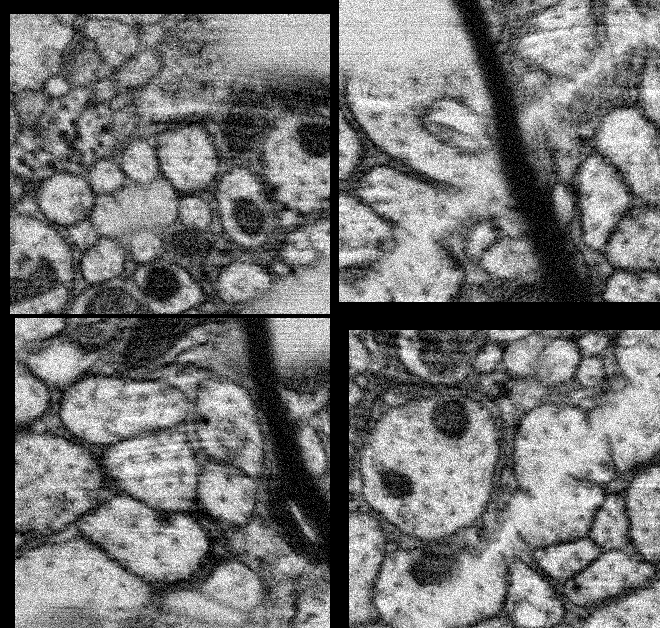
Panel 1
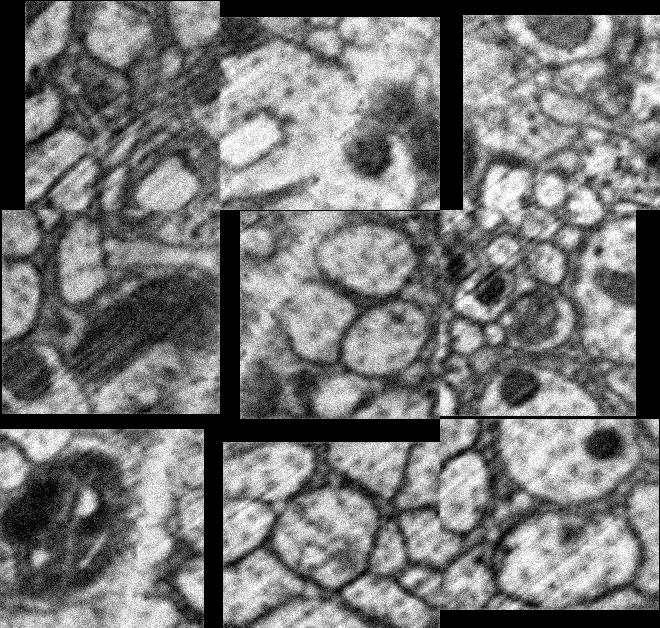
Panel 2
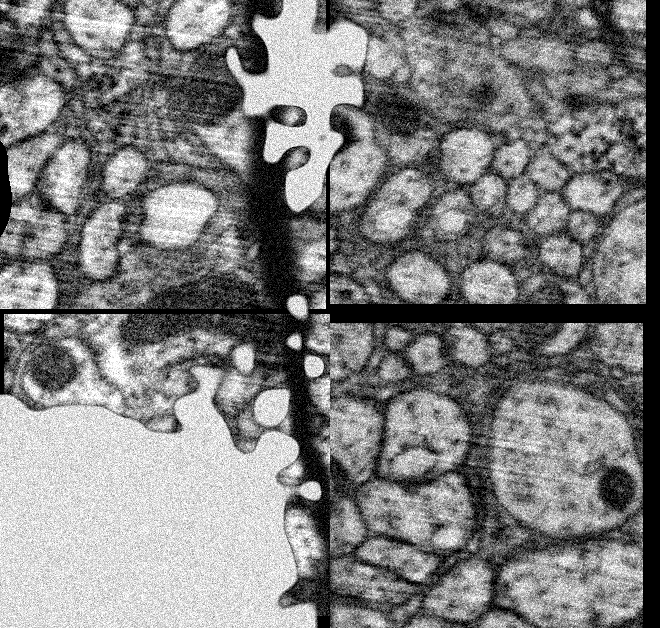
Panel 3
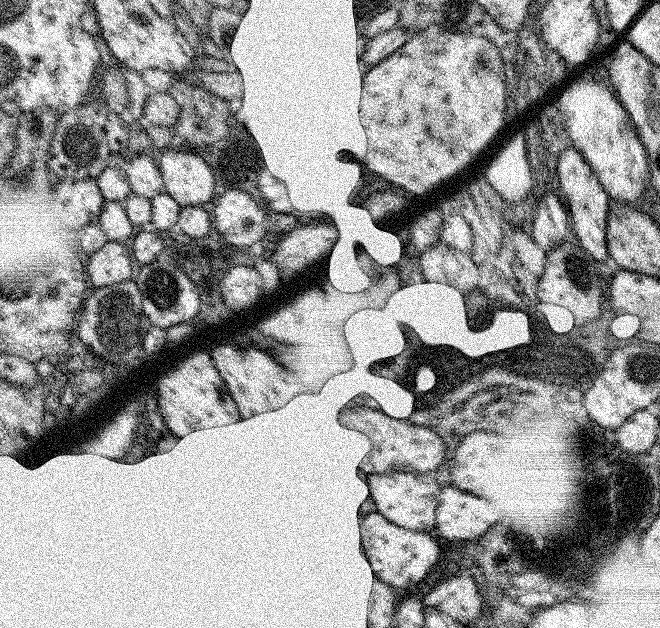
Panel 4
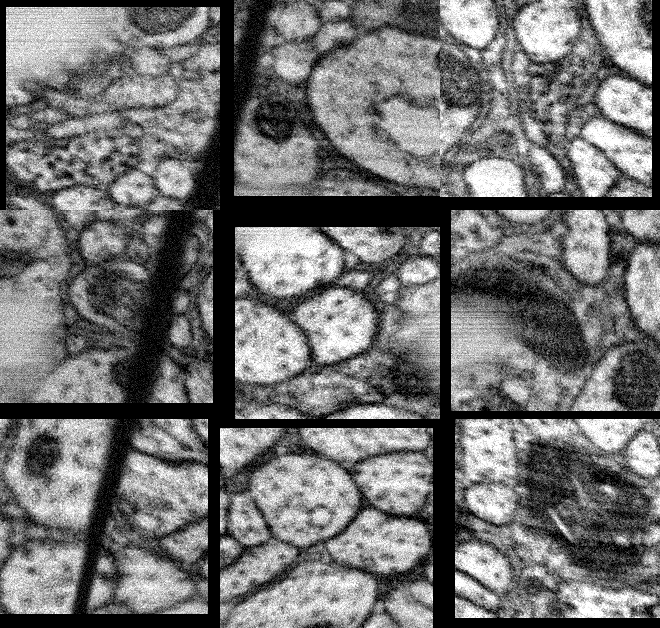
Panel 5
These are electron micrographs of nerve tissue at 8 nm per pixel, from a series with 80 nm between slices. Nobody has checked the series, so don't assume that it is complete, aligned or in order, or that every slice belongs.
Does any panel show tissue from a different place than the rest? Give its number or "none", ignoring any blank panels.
none

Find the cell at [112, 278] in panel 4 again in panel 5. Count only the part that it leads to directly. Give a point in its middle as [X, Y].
[105, 240]

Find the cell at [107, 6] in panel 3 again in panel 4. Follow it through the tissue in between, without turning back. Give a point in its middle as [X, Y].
[569, 20]

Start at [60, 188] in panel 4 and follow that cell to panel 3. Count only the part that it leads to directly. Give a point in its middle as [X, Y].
[595, 193]

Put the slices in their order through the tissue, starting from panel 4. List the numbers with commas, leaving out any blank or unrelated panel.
4, 1, 2, 5, 3

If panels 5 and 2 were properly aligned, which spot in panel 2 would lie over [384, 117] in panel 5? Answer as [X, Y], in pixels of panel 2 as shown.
[280, 130]

